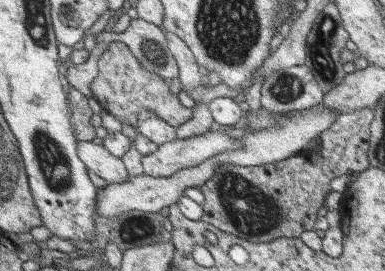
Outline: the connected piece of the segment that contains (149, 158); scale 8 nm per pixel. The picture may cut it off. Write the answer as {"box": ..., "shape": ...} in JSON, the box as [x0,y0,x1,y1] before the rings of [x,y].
{"box":[144,130,244,177],"shape":[[[224,130],[188,139],[176,138],[162,144],[158,151],[144,156],[144,171],[152,177],[170,177],[180,169],[198,166],[210,157],[236,148],[244,148],[244,145]]]}

